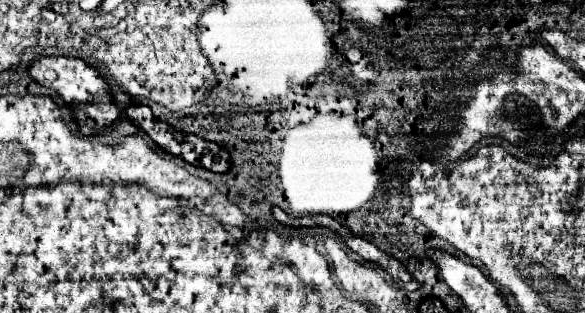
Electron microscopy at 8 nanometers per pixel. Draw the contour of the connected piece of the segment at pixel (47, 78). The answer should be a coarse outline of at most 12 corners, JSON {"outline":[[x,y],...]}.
{"outline":[[39,56],[29,76],[79,104],[97,124],[121,110],[79,58]]}

